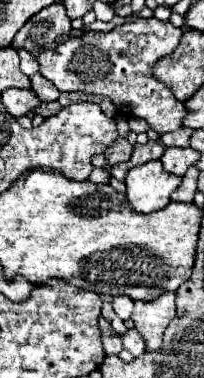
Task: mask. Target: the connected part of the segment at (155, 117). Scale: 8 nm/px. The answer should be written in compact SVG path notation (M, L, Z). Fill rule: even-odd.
M138 18L136 22L116 26L110 32L86 32L82 36L72 36L56 48L40 52L40 74L60 92L82 90L88 94L102 94L112 100L120 114L144 118L158 134L172 132L182 128L186 106L176 100L162 82L154 80L152 66L158 58L176 50L182 34L182 28L156 18Z

